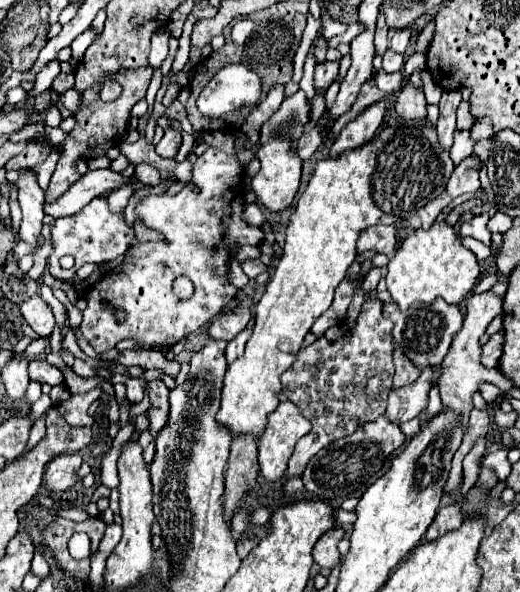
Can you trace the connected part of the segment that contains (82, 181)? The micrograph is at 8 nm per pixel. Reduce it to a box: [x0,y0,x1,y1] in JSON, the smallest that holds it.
[44,169,138,219]

